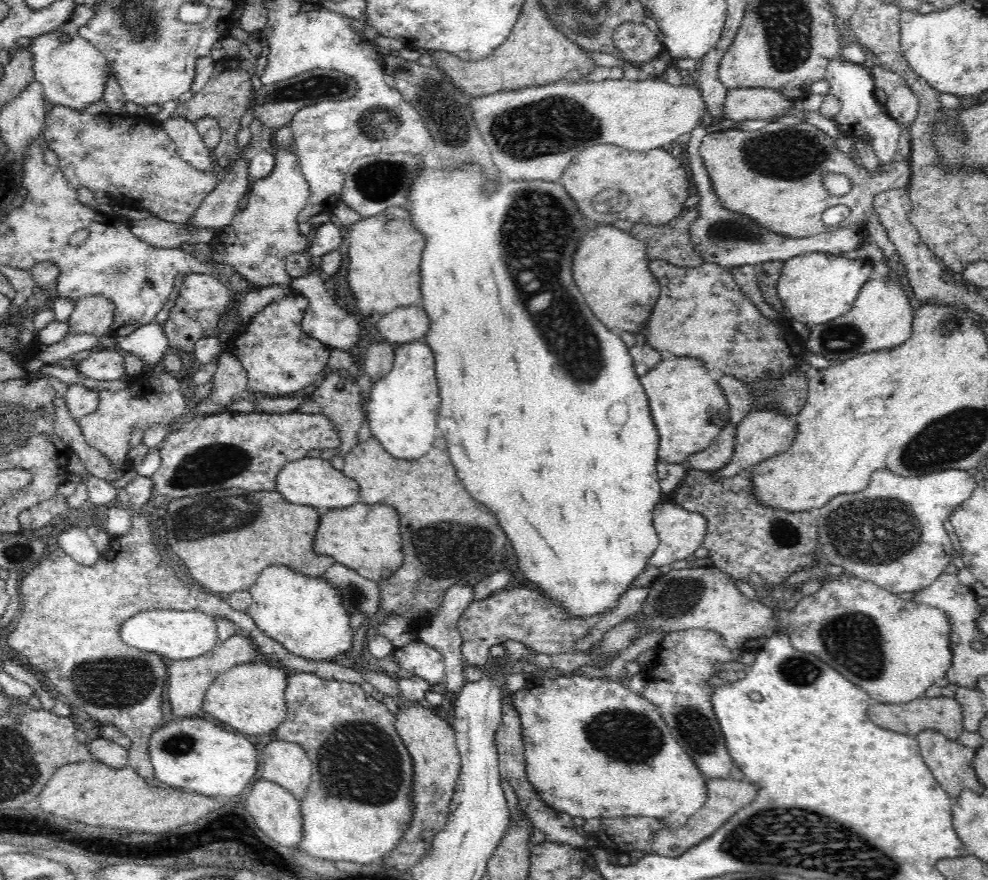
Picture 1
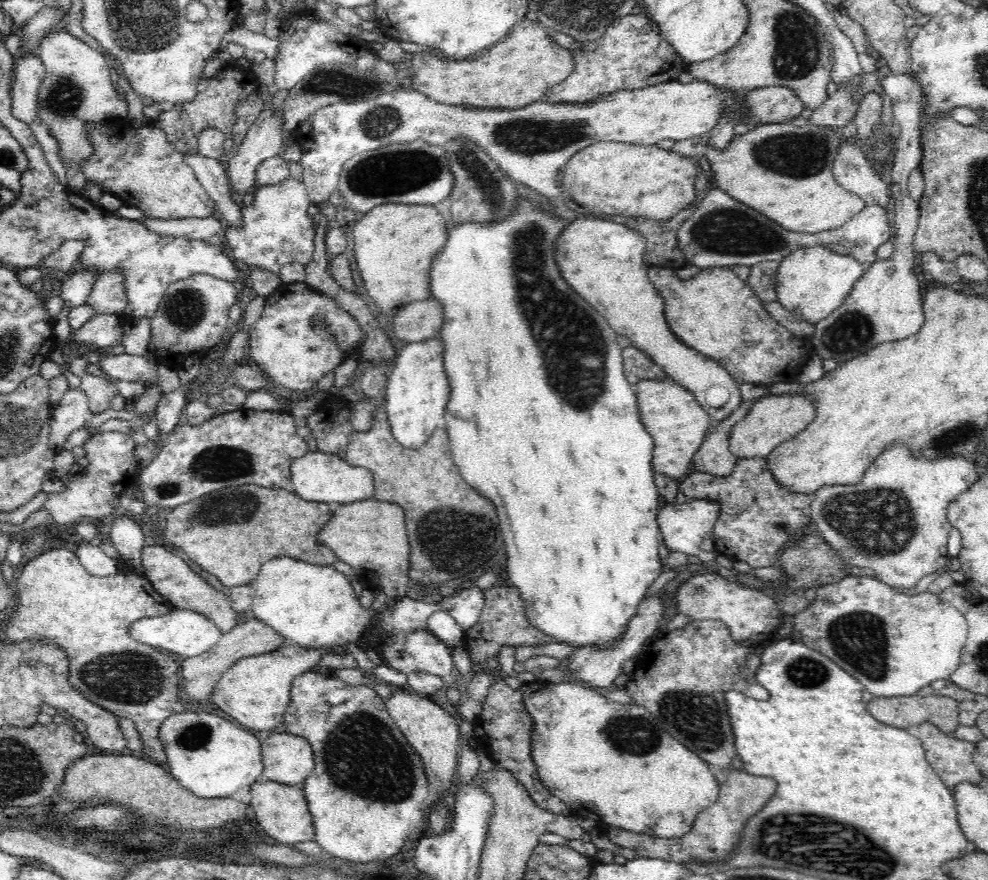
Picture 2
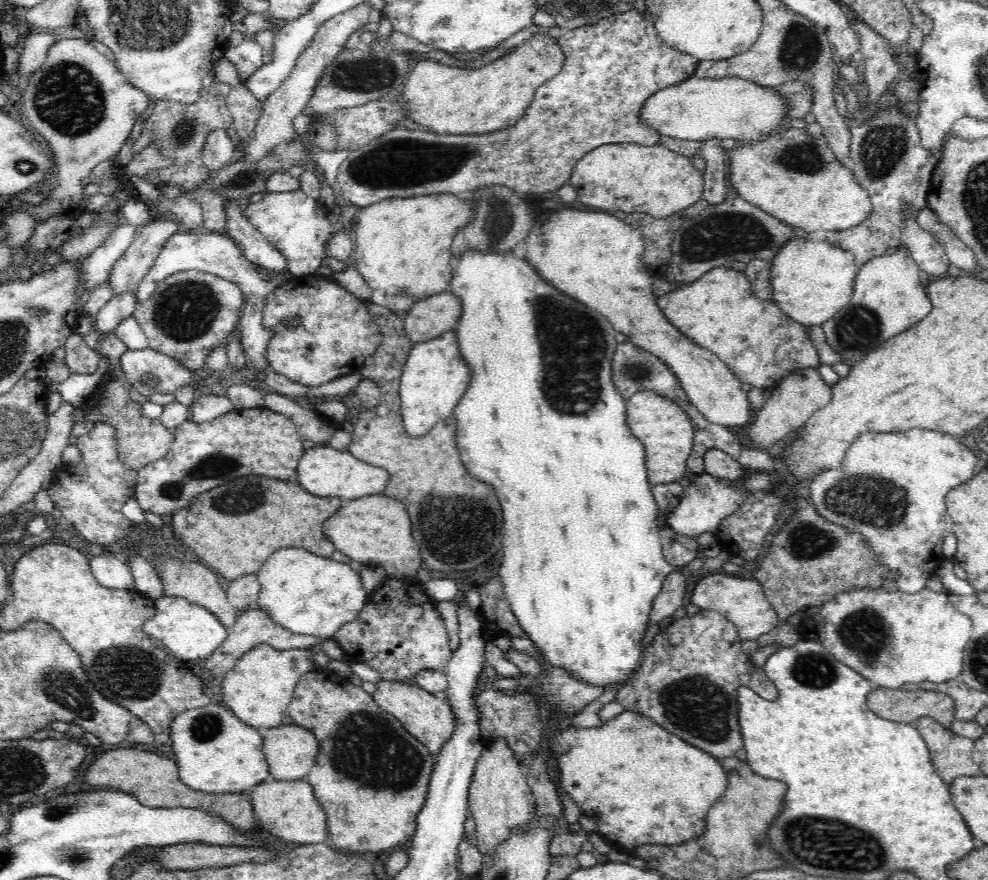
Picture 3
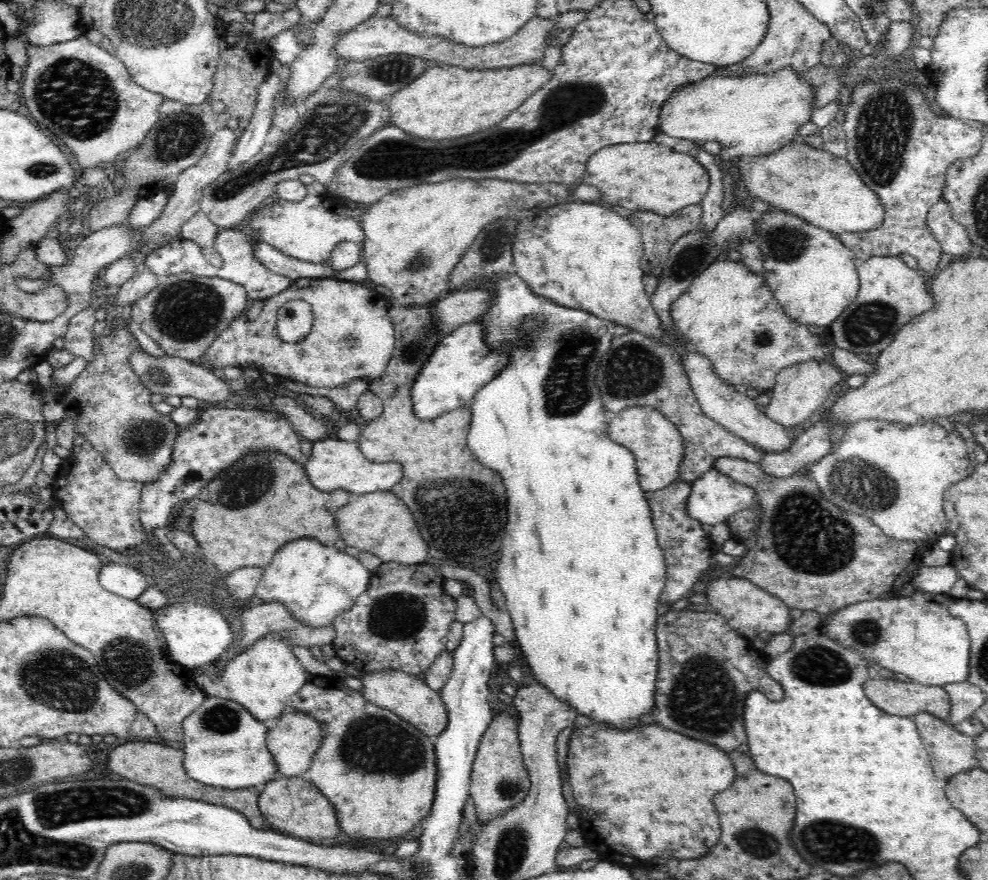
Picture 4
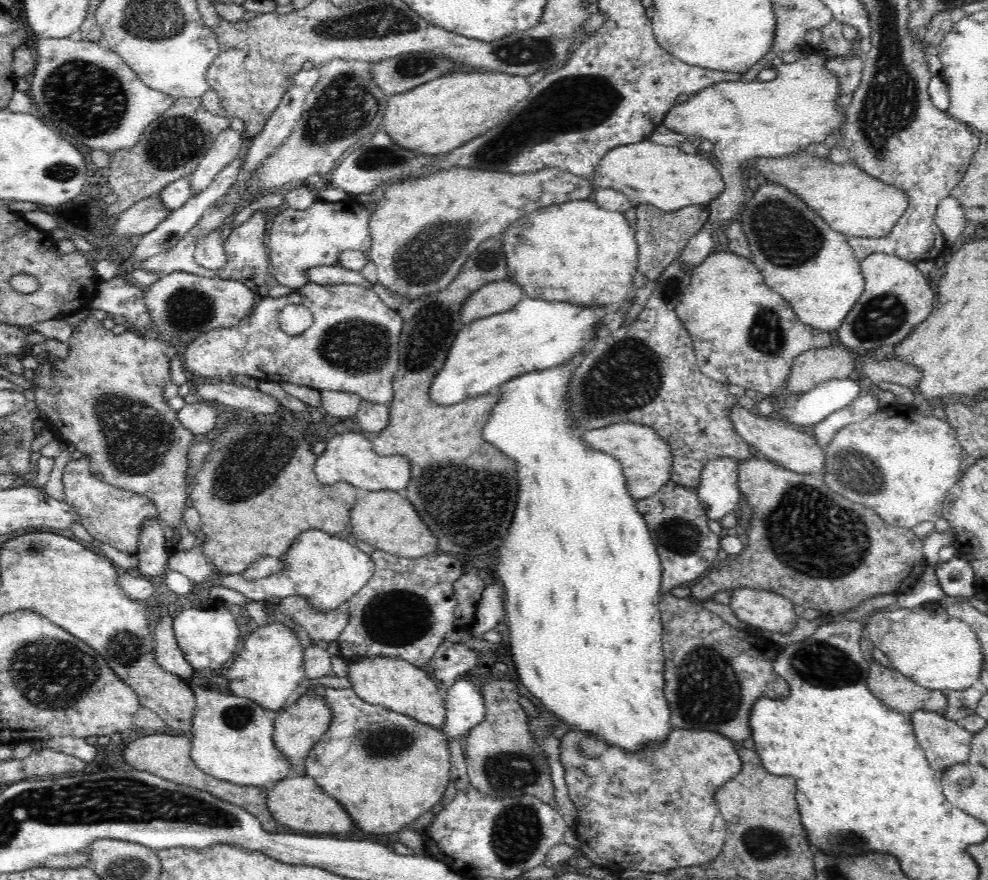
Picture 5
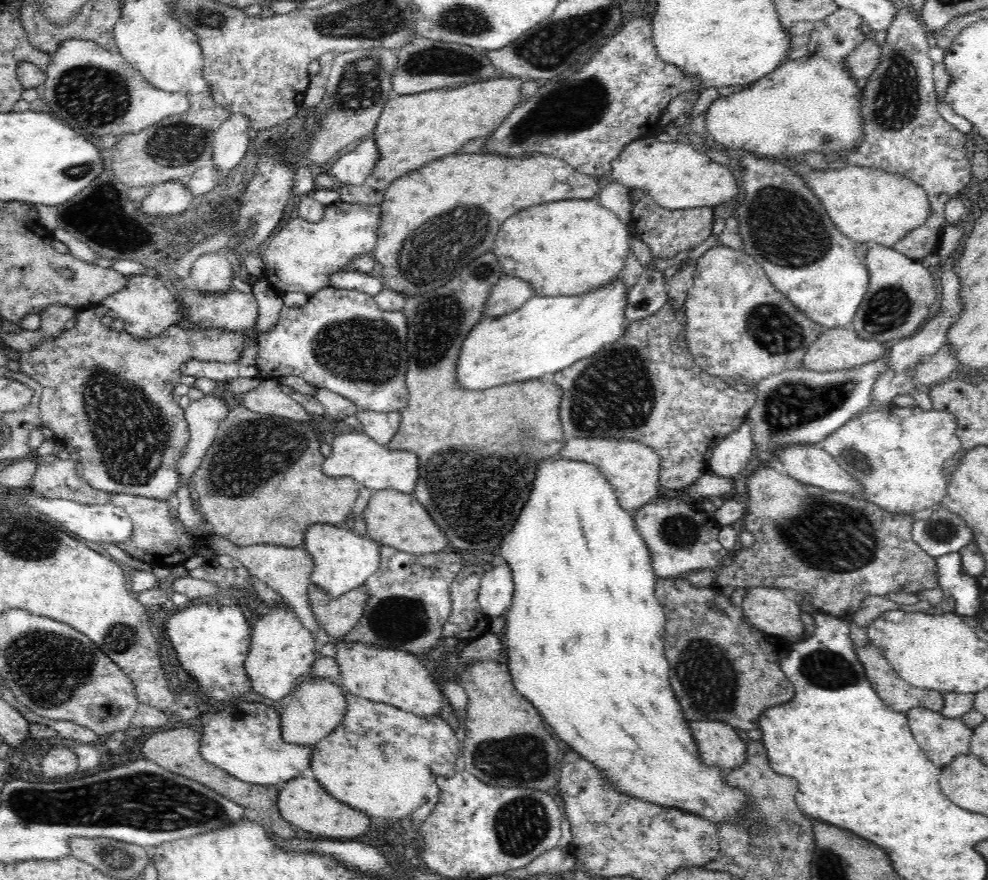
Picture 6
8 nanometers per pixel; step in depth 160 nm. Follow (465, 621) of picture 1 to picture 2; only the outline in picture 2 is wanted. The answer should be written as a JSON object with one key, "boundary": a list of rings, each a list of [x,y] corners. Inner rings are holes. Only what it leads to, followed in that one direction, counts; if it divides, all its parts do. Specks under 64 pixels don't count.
{"boundary":[[[494,586],[483,590],[483,594],[485,600],[484,608],[480,612],[481,618],[465,632],[464,643],[472,663],[480,664],[484,660],[490,660],[500,652],[502,646],[546,646],[554,643],[554,637],[537,630],[529,622],[526,603],[515,586]]]}

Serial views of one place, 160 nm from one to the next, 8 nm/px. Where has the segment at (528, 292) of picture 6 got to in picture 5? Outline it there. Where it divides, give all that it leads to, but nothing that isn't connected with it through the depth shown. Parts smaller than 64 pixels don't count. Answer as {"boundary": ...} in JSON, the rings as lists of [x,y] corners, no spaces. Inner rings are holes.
{"boundary":[[[509,278],[489,282],[461,304],[461,323],[467,325],[475,320],[509,311],[525,297],[521,287]]]}

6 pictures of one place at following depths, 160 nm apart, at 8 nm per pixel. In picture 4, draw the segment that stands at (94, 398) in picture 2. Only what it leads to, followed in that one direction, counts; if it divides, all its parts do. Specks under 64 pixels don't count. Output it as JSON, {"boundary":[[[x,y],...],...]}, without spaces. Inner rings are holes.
{"boundary":[[[90,306],[75,314],[73,318],[70,318],[63,337],[65,344],[63,348],[72,353],[75,358],[84,358],[87,363],[95,358],[95,354],[92,353],[92,341],[96,337],[92,331],[97,321],[94,317],[95,312],[96,310]]]}

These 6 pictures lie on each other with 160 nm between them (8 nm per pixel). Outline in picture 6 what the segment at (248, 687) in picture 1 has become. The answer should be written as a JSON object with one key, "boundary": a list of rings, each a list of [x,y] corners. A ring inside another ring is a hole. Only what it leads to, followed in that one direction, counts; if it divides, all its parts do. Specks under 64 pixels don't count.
{"boundary":[[[264,609],[262,617],[254,624],[249,638],[249,653],[244,666],[252,691],[274,702],[292,695],[294,686],[311,673],[314,664],[316,637],[298,619],[293,609]]]}

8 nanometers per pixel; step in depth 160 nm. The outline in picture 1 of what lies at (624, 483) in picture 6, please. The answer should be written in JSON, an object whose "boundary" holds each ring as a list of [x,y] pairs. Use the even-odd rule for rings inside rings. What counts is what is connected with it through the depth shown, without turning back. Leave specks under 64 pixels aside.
{"boundary":[[[670,358],[662,360],[656,368],[639,377],[646,389],[652,419],[658,427],[658,461],[672,464],[684,464],[692,453],[704,450],[730,422],[730,405],[720,388],[719,381],[712,380],[704,362],[697,358]]]}

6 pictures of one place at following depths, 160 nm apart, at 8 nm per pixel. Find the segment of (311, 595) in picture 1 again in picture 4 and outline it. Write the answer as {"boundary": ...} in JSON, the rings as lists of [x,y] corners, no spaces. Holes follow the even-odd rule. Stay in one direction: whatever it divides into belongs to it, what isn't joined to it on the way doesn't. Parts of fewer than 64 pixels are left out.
{"boundary":[[[298,538],[274,554],[270,566],[264,569],[255,596],[265,603],[281,602],[294,614],[294,619],[316,629],[332,625],[342,611],[358,601],[367,592],[372,575],[360,560],[344,551],[324,546],[313,538]]]}

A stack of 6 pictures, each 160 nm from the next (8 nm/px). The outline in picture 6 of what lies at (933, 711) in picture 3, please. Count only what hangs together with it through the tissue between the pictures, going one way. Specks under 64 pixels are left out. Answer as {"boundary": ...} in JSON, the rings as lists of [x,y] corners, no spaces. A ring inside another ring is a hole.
{"boundary":[[[869,643],[865,647],[856,647],[855,651],[871,686],[890,710],[906,713],[911,708],[922,706],[941,712],[942,692],[911,686],[893,670],[882,649]]]}

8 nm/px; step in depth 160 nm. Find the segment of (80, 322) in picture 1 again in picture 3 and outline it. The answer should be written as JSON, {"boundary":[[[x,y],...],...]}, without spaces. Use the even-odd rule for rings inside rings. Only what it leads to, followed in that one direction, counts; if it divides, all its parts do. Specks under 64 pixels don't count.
{"boundary":[[[160,218],[146,225],[142,232],[135,236],[132,244],[114,263],[109,273],[113,296],[132,292],[139,287],[144,276],[154,266],[166,241],[178,230],[178,223],[170,221],[169,218]]]}

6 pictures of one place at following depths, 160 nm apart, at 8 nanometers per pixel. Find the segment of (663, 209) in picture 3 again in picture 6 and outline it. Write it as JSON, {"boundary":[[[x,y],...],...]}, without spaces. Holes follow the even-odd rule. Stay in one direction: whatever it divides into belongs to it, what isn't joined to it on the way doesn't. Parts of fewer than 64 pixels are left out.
{"boundary":[[[644,138],[638,142],[632,142],[626,146],[626,150],[622,150],[612,162],[611,172],[609,173],[612,182],[620,182],[632,190],[644,190],[648,192],[650,197],[660,204],[660,207],[667,210],[685,210],[696,209],[704,206],[716,207],[720,206],[720,202],[732,201],[738,194],[739,175],[728,167],[718,162],[712,162],[706,154],[696,152],[692,146],[682,144],[680,139],[674,144],[664,144],[664,142],[650,142],[646,144]]]}

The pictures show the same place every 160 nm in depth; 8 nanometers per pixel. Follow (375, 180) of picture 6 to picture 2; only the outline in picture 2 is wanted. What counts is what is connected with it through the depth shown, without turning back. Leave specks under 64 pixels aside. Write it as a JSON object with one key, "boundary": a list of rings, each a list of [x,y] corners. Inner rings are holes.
{"boundary":[[[524,15],[516,26],[511,30],[506,38],[494,43],[492,46],[482,50],[474,58],[452,61],[442,59],[434,54],[424,51],[413,53],[409,67],[411,70],[410,90],[420,92],[424,96],[431,98],[439,104],[445,106],[470,106],[471,108],[522,108],[530,106],[532,102],[538,102],[542,97],[547,96],[548,90],[561,84],[563,80],[570,77],[574,72],[574,57],[568,49],[558,45],[556,41],[546,32],[540,22],[536,23]]]}

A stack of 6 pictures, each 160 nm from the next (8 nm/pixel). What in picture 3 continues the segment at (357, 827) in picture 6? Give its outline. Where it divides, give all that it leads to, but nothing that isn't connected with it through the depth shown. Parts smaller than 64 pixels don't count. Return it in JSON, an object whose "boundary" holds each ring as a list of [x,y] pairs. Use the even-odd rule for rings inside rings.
{"boundary":[[[303,778],[290,781],[269,779],[251,788],[248,793],[256,819],[260,820],[264,830],[278,839],[307,845],[328,841],[327,816],[313,790],[313,786]]]}

